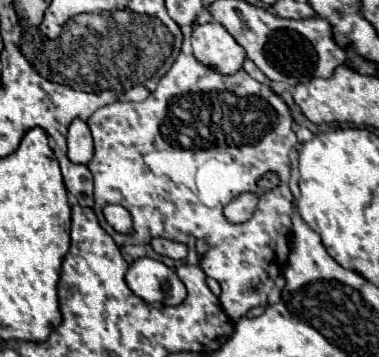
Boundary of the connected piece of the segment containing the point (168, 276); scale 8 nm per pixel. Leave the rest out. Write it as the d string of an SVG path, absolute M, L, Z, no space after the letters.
M150 257L136 259L130 265L126 273L126 285L136 297L144 299L146 303L172 305L170 295L186 293L186 287L182 285L174 269Z

